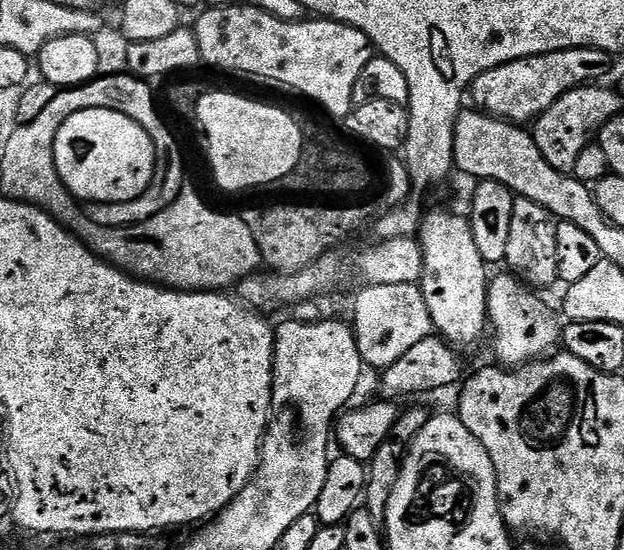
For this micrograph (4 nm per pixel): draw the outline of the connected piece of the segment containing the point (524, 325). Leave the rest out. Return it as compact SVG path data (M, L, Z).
M515 275L490 276L487 284L487 317L490 330L495 330L495 355L502 366L520 367L533 359L542 359L556 350L561 339L561 323L538 299L536 292Z

